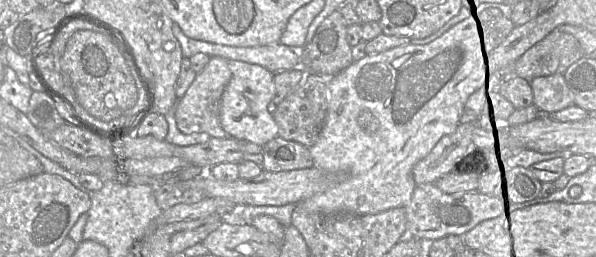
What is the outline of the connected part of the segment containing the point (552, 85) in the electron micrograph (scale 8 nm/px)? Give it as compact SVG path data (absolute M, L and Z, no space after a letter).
M563 75L536 77L530 81L538 109L555 113L575 104L573 94Z

